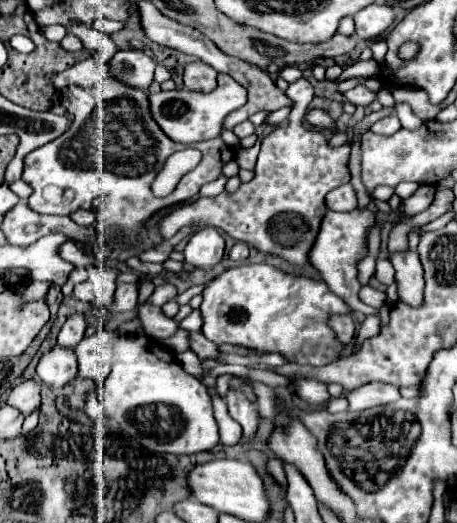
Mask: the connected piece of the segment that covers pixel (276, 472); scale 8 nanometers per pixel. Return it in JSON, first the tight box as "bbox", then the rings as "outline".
{"bbox":[268,458,286,490],"outline":[[[272,458],[272,460],[268,462],[268,470],[270,470],[270,474],[280,482],[280,486],[286,490],[286,476],[284,476],[284,468],[282,468],[282,460]]]}

